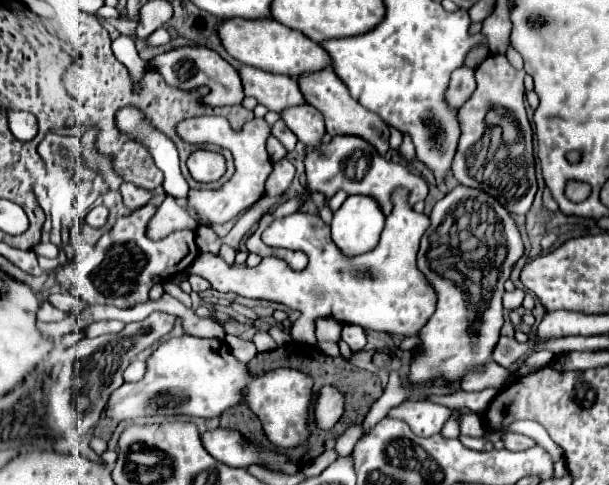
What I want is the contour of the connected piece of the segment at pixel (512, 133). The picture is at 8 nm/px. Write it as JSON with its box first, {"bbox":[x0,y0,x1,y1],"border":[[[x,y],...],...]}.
{"bbox":[452,54,536,214],"border":[[[490,54],[476,68],[474,78],[478,86],[470,100],[458,112],[462,130],[454,156],[452,176],[468,188],[480,188],[490,196],[498,198],[498,202],[510,214],[526,214],[536,194],[536,176],[532,128],[526,118],[526,108],[522,100],[524,72],[516,70],[506,56]]]}

